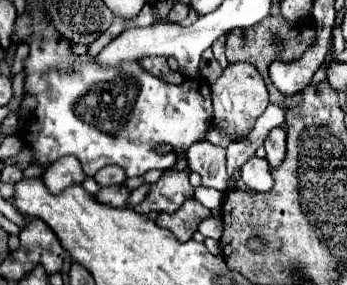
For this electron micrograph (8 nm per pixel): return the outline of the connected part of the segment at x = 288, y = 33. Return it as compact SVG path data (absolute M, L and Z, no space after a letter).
M282 20L278 22L278 26L272 26L272 22L260 22L256 26L250 26L248 30L232 30L228 34L228 40L226 40L226 58L228 58L230 64L234 64L234 62L250 62L252 66L256 66L256 70L260 70L262 78L268 84L270 102L290 108L290 106L296 104L294 102L296 98L284 98L280 92L276 92L276 88L272 86L272 82L268 78L268 66L272 62L276 62L276 60L280 60L280 62L298 60L306 52L306 48L314 44L314 38L316 38L316 28L314 26L288 26Z

